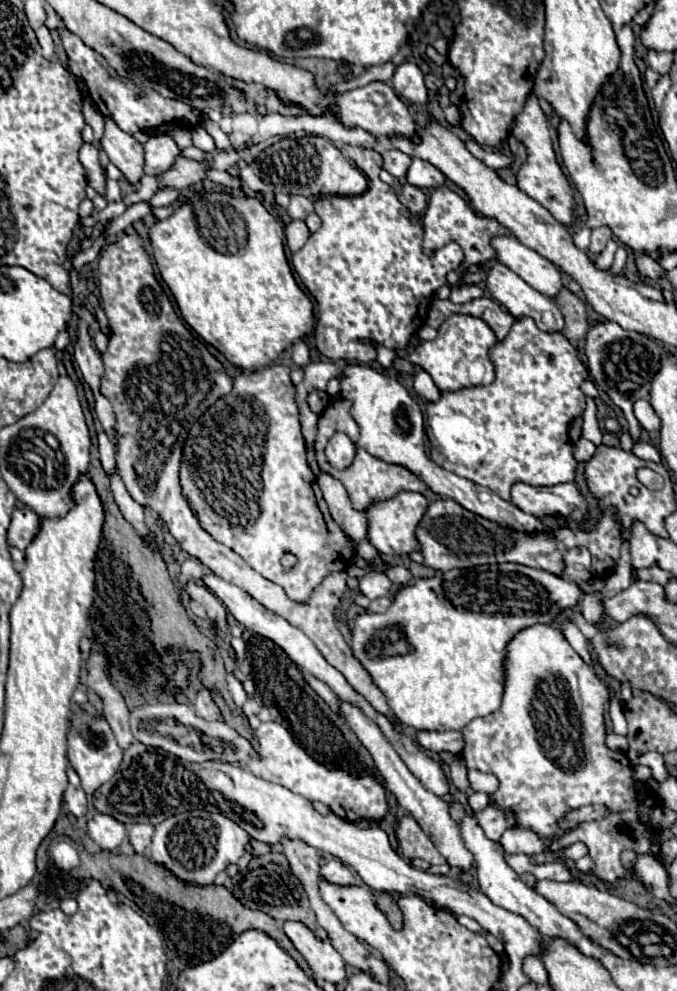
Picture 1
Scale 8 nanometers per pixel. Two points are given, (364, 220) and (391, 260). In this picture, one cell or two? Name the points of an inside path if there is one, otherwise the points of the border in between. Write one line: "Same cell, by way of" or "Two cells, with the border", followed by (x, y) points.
Same cell, by way of (371, 240)

